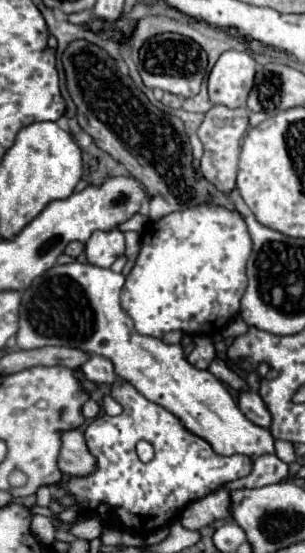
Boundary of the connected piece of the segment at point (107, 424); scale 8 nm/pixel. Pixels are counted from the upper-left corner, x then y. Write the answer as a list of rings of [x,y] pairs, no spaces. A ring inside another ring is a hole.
[[[118,379],[112,387],[112,397],[124,407],[122,415],[100,415],[86,429],[88,449],[98,459],[96,473],[90,477],[70,477],[68,481],[70,495],[80,503],[86,503],[88,495],[88,511],[100,501],[106,501],[112,507],[112,521],[120,521],[118,525],[144,537],[176,519],[190,501],[252,471],[252,463],[246,455],[216,455],[204,439],[184,429],[170,411],[148,401],[128,381]],[[142,439],[154,447],[156,455],[150,463],[140,463],[136,457],[136,443]]]

